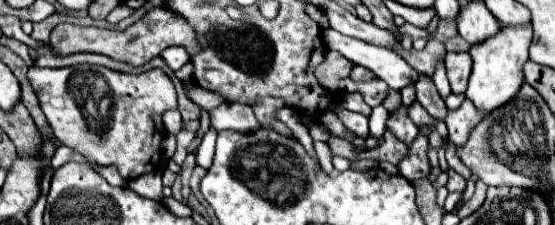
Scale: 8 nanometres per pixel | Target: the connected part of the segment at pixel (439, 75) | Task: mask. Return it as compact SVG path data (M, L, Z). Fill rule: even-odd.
M439 61L439 63L435 65L435 71L433 71L431 79L433 79L435 87L439 89L439 93L445 97L445 95L449 95L451 87L449 87L449 81L447 81L447 75L445 75L445 67L443 67L443 65L445 65L443 61Z

